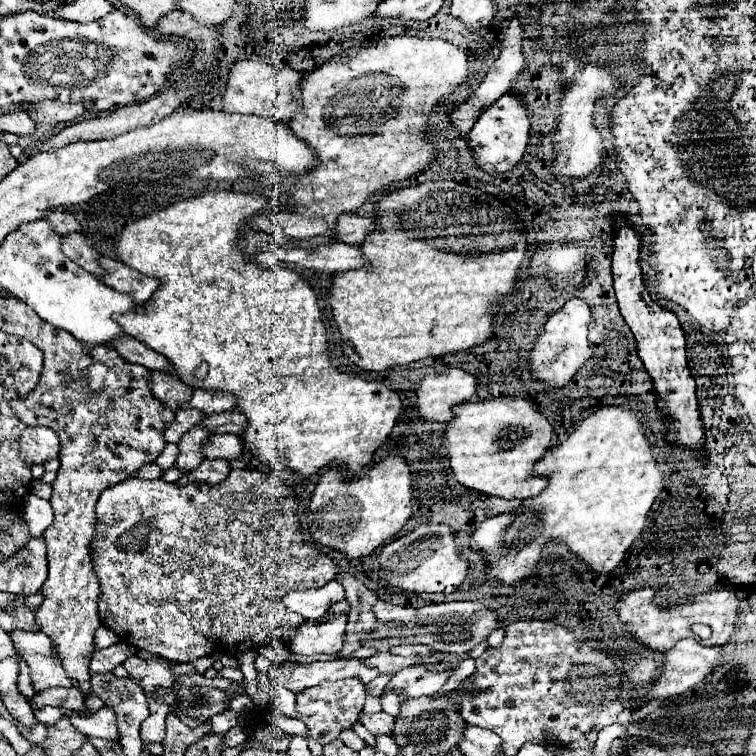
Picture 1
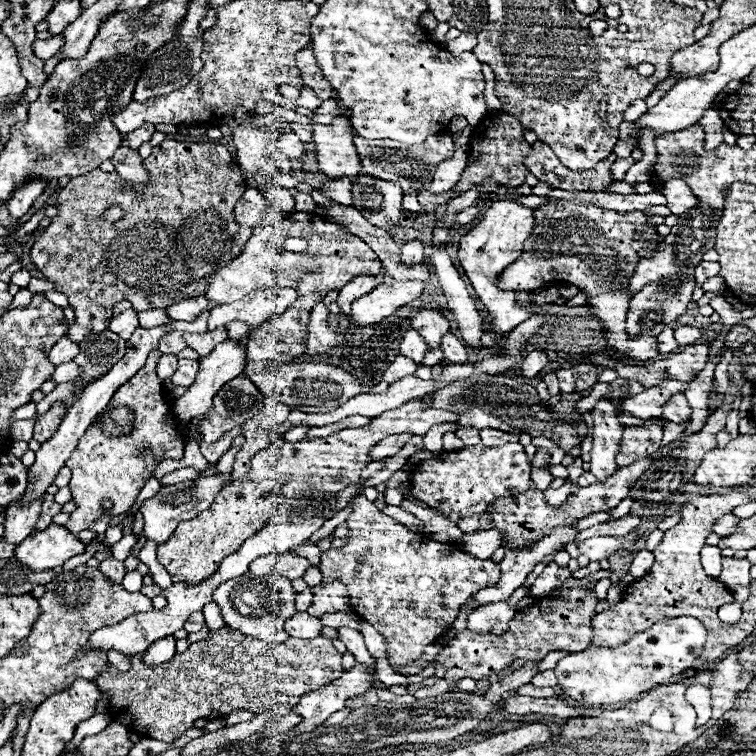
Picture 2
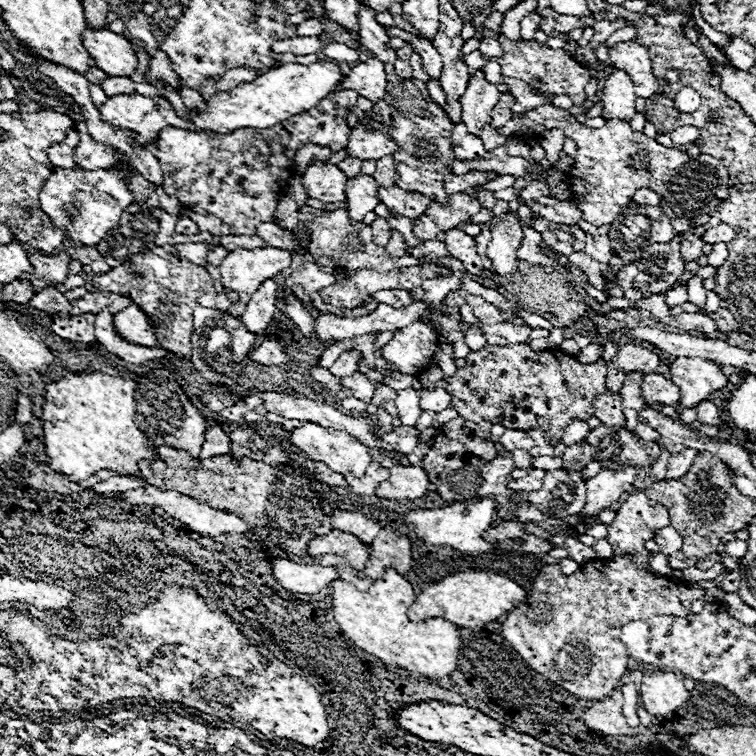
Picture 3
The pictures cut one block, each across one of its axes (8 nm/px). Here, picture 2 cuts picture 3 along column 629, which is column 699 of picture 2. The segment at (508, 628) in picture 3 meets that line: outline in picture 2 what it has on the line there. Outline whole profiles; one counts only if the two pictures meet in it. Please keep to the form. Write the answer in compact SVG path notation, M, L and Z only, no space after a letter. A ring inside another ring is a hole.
M728 492L728 494L712 494L712 496L702 496L694 498L684 504L682 508L682 522L676 524L674 528L664 532L662 542L654 550L654 566L650 572L636 582L632 582L626 592L624 600L614 604L612 610L604 610L594 616L594 646L604 646L604 648L614 648L620 644L626 644L634 634L648 630L654 622L660 622L662 618L676 618L676 616L694 616L698 618L706 630L708 630L708 640L704 646L704 652L700 654L700 660L704 668L716 664L726 656L726 650L738 646L744 636L734 636L734 624L722 624L716 610L722 604L734 602L732 592L722 586L722 582L714 580L712 576L706 576L700 564L700 548L706 544L706 538L712 534L714 522L722 516L732 512L736 506L750 502L750 498L742 492Z

